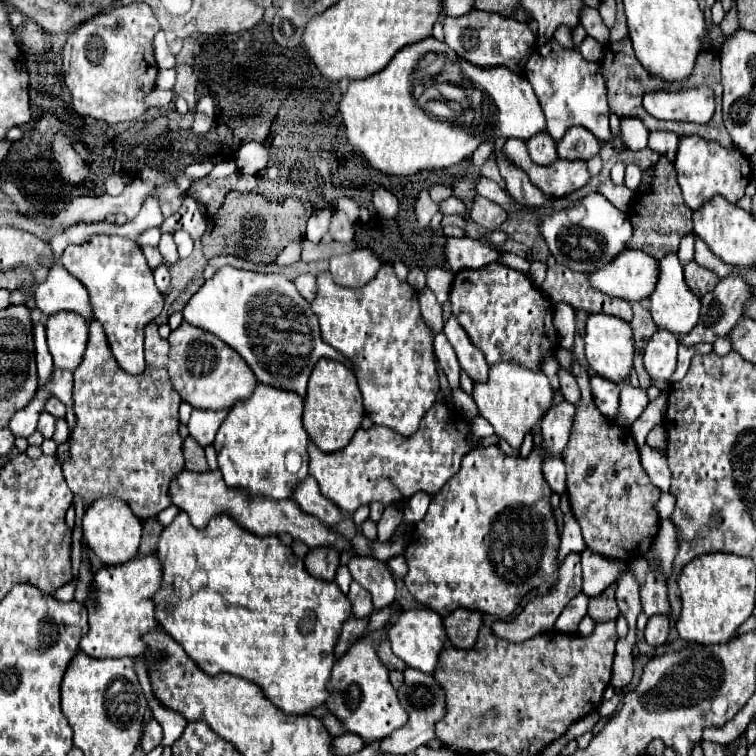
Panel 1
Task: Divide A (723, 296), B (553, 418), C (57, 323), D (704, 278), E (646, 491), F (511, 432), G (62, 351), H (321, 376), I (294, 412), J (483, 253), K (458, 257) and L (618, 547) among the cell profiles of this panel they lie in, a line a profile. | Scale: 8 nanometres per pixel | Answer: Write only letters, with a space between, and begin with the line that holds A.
A
B
C G
D
E L
F
H
I
J K

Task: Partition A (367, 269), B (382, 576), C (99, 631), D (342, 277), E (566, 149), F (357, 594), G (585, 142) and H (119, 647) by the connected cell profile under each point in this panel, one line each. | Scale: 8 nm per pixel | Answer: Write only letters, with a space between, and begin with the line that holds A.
A D
B
C H
E G
F

